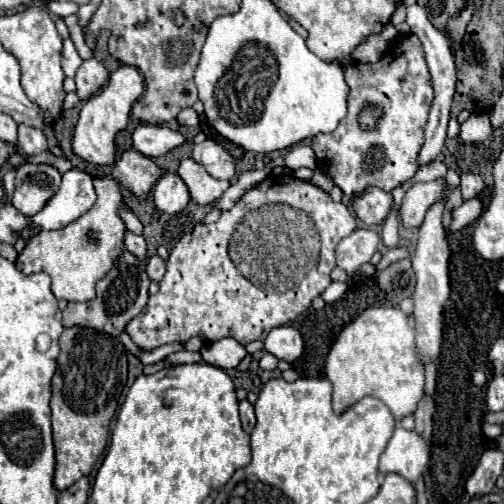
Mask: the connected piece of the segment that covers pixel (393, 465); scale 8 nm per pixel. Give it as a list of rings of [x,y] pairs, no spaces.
[[[396,428],[382,458],[380,472],[402,474],[408,482],[416,482],[428,468],[430,462],[430,444],[416,430]]]

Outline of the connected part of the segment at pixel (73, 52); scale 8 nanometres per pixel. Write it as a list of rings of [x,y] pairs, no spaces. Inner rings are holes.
[[[70,38],[64,40],[64,48],[62,48],[61,55],[61,66],[64,74],[70,76],[70,78],[74,78],[78,66],[82,64],[82,58],[78,56],[78,50],[76,50],[76,46],[74,46],[74,42]]]

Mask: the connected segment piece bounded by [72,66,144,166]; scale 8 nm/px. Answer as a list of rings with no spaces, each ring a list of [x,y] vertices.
[[[120,66],[116,72],[110,74],[108,82],[82,106],[80,110],[80,120],[74,130],[74,140],[72,148],[74,152],[84,158],[86,162],[98,164],[98,166],[110,166],[116,160],[116,134],[128,126],[130,120],[130,110],[134,102],[142,96],[144,92],[144,78],[140,72],[132,66]]]

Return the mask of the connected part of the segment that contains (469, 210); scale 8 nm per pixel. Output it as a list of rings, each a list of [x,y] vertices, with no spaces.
[[[478,198],[466,200],[460,208],[454,210],[454,220],[452,220],[450,230],[460,230],[460,228],[472,224],[480,214],[482,214],[482,202]]]

